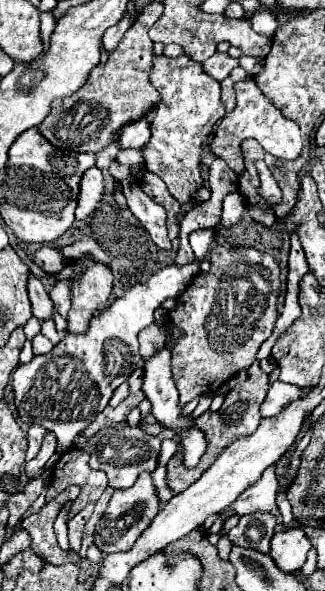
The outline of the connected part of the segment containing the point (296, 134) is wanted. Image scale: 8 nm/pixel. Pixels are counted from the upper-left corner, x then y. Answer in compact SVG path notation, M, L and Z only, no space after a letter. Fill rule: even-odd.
M246 78L242 82L234 84L236 90L236 108L226 114L214 130L214 140L212 140L212 152L228 162L228 166L240 174L244 170L244 158L240 152L240 142L246 138L256 138L256 140L265 147L265 150L273 156L280 159L296 159L303 148L302 132L300 127L292 120L284 118L280 110L274 108L268 100L264 100L264 94L256 86L252 78Z

